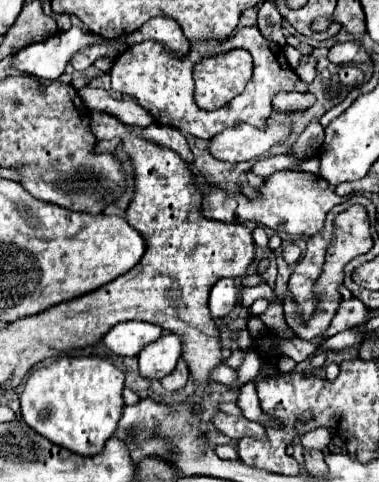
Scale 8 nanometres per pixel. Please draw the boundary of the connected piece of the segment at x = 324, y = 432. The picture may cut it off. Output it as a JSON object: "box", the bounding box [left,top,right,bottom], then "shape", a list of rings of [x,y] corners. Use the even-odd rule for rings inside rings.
{"box":[301,428,331,450],"shape":[[[317,428],[317,430],[311,430],[307,432],[303,438],[301,438],[301,444],[305,450],[325,450],[327,444],[331,442],[331,434],[327,428]]]}

